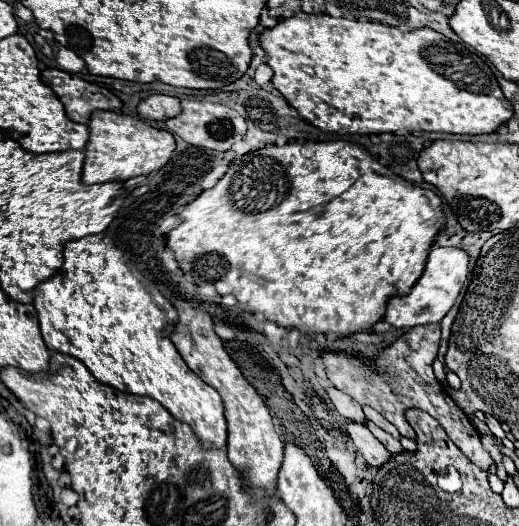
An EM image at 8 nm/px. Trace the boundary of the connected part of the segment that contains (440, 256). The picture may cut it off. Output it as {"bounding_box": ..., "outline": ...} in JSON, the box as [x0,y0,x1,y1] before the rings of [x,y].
{"bounding_box":[385,245,469,329],"outline":[[[433,245],[423,269],[423,275],[417,279],[417,283],[411,287],[407,295],[391,295],[385,309],[385,321],[399,329],[411,329],[415,325],[427,325],[427,323],[439,323],[445,313],[455,303],[465,279],[467,279],[467,263],[469,255],[463,249],[457,247],[437,247]]]}

